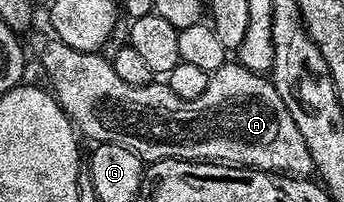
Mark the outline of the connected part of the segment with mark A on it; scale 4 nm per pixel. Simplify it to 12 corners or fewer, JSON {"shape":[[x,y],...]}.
{"shape":[[40,52],[83,136],[310,177],[274,84],[237,61],[181,99],[102,53]]}

